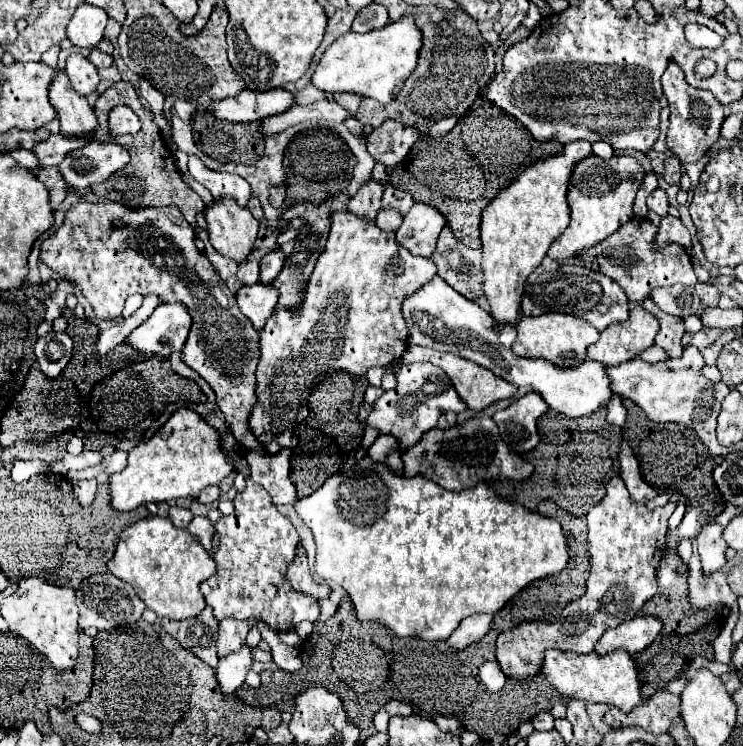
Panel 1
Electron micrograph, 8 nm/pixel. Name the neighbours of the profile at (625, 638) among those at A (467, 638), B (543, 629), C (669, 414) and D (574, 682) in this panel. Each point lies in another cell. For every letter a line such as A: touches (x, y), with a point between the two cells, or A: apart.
A: apart
B: touches (612, 628)
C: apart
D: touches (612, 651)

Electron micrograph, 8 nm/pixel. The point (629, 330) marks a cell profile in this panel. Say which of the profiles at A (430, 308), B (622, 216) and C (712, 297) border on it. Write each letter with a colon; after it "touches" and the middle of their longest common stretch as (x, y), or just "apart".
A: touches (597, 361)
B: apart
C: apart

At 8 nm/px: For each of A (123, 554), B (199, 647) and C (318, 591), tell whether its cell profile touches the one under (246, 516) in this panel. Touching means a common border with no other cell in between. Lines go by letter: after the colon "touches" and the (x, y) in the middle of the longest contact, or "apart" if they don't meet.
A: touches (206, 579)
B: touches (212, 611)
C: touches (290, 583)

